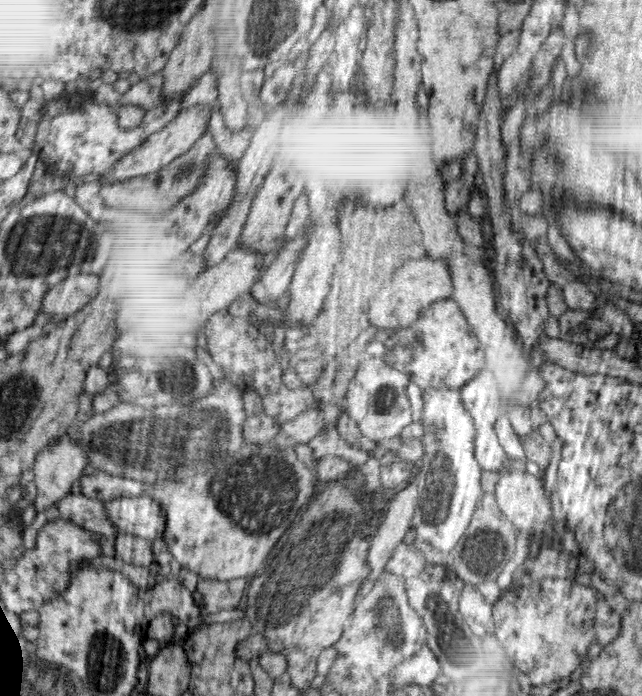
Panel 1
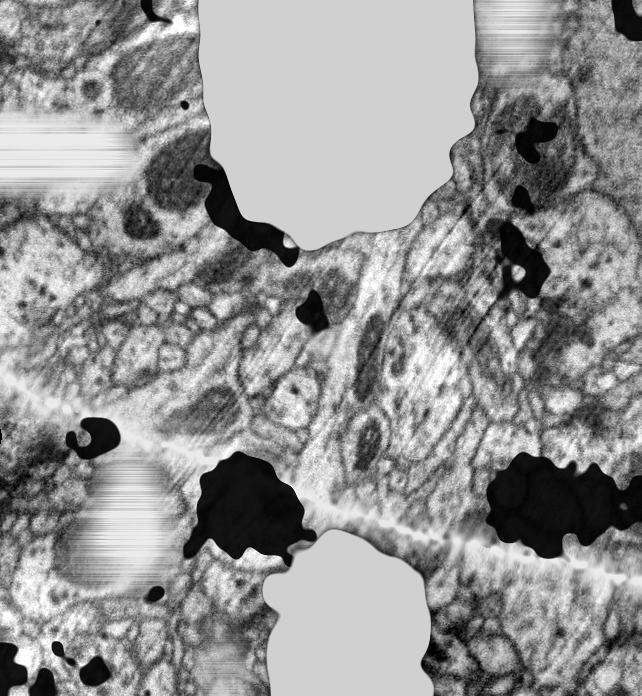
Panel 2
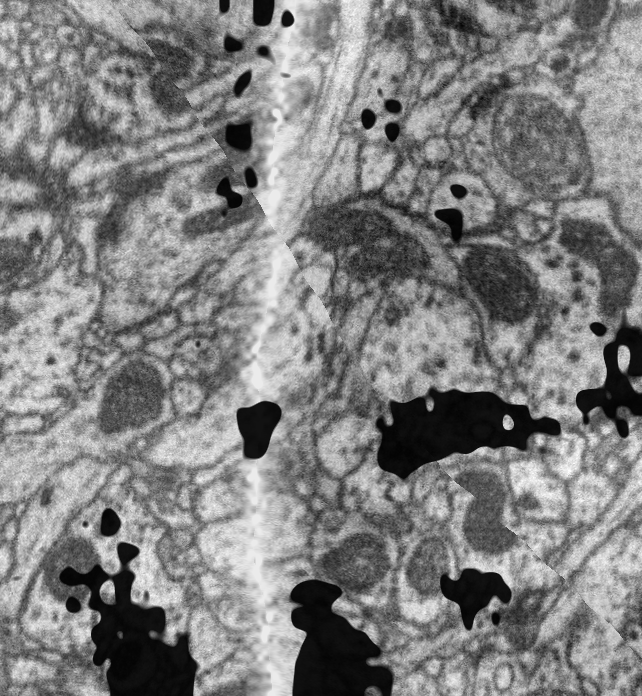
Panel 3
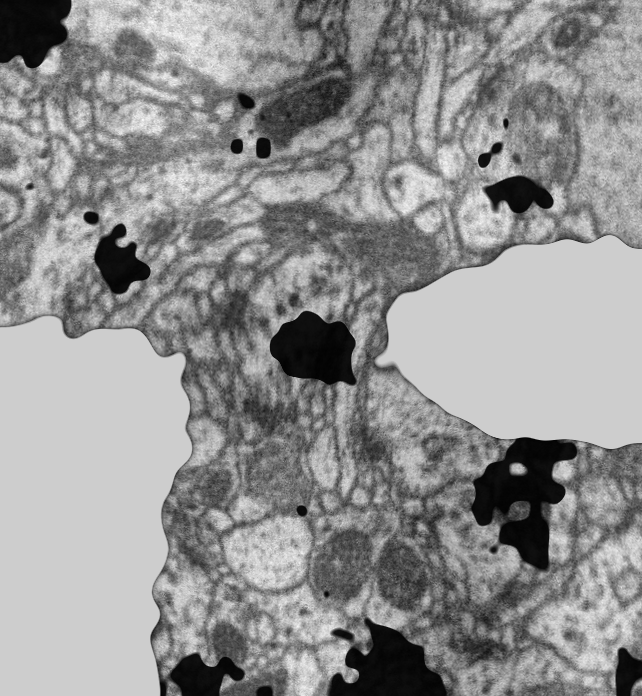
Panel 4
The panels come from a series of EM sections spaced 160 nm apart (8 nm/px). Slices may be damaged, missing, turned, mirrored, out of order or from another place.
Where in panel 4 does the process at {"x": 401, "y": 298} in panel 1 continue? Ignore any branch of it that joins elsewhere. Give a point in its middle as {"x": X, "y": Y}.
{"x": 487, "y": 217}

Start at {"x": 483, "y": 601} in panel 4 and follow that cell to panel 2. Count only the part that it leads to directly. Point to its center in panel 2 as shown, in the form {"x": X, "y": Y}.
{"x": 554, "y": 593}

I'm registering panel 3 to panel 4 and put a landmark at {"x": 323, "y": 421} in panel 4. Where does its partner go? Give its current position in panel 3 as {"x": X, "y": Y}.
{"x": 337, "y": 414}

